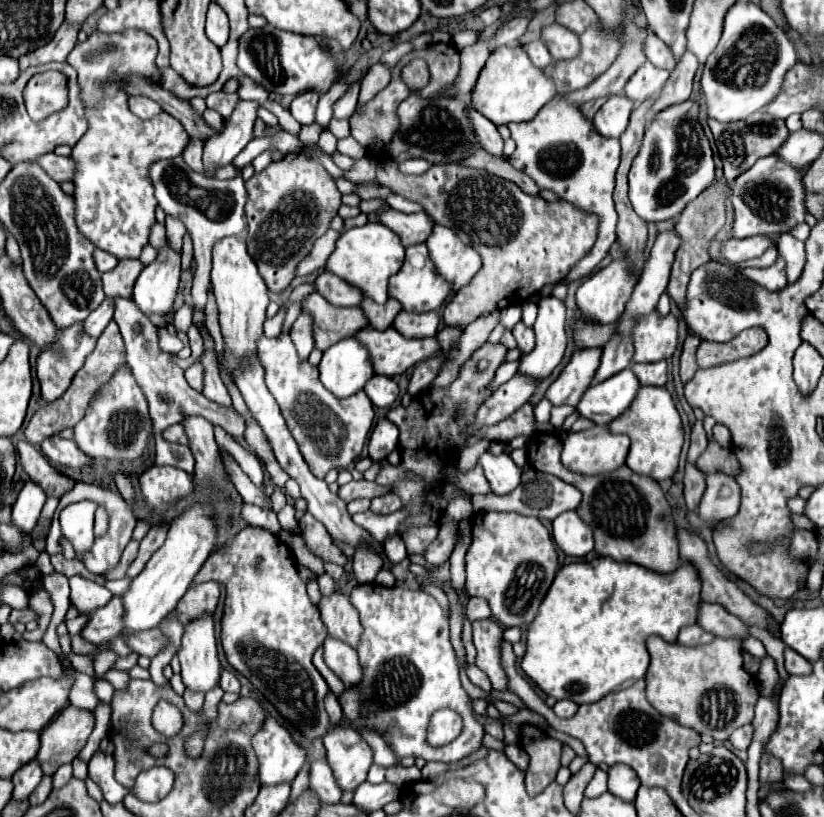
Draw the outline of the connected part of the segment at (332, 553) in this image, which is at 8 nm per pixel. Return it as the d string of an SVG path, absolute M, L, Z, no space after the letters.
M306 512L306 514L300 518L300 528L302 528L302 532L304 532L304 540L306 540L308 548L310 548L314 554L318 554L322 560L328 560L328 562L346 566L348 558L332 544L332 538L330 538L328 530L326 530L326 528L322 526L322 522L318 522L310 512Z

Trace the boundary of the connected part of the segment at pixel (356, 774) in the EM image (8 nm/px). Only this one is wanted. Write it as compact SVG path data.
M342 720L324 736L324 748L326 760L342 792L354 792L366 780L368 768L372 766L370 746L348 722Z

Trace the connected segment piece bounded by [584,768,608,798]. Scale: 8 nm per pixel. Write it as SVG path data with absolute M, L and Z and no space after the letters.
M600 768L596 770L596 774L594 774L594 778L590 780L590 784L588 784L588 788L586 788L586 796L588 798L596 798L596 796L600 796L600 794L604 794L608 788L606 788L606 772L602 772Z

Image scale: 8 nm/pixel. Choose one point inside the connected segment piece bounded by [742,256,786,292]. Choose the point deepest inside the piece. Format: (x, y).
(773, 278)

